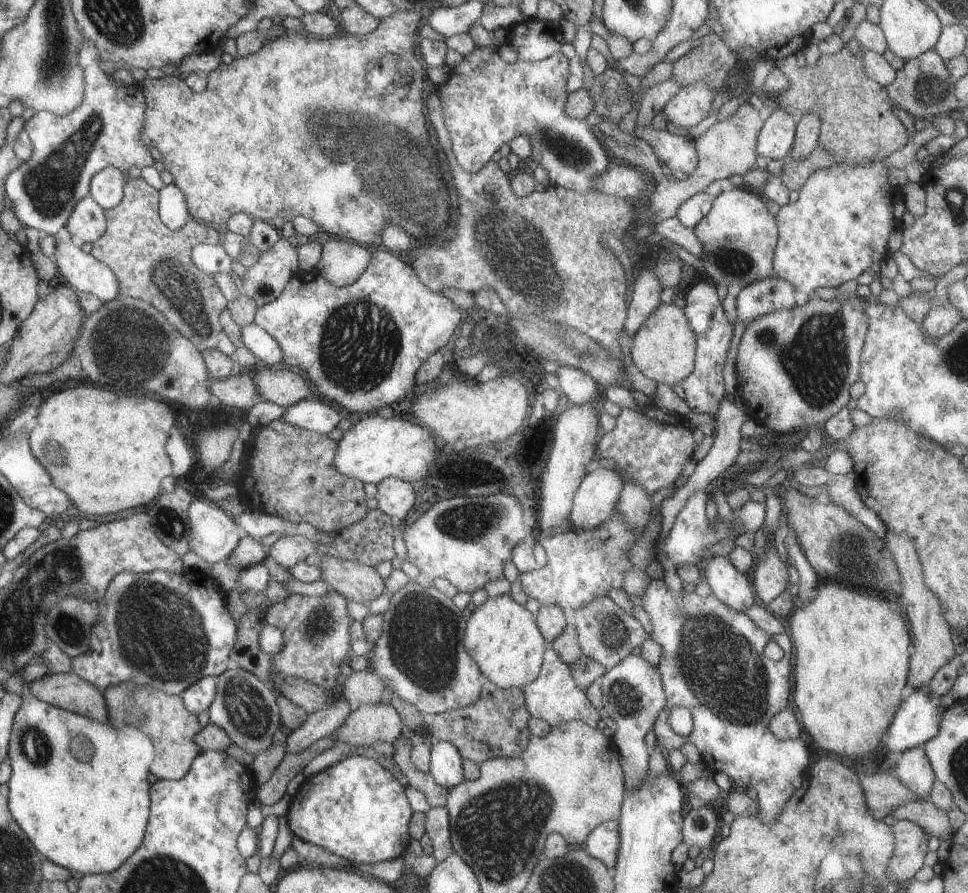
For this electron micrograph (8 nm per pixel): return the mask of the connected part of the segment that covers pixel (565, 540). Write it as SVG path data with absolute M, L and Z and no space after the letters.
M618 509L604 522L592 530L574 527L553 537L544 537L540 544L548 555L548 563L534 572L519 575L524 592L529 598L535 598L539 604L560 606L563 610L576 611L594 598L606 596L611 589L622 589L622 578L633 563L628 558L628 550L638 542L639 536L628 530L624 518Z

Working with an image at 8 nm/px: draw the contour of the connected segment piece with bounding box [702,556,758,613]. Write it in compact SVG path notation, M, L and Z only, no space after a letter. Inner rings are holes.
M714 556L702 572L702 577L710 585L711 595L738 613L744 613L746 608L758 602L749 576L736 570L727 557Z

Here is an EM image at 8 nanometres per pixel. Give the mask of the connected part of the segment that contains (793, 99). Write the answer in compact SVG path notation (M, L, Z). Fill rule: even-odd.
M844 47L832 56L821 56L812 66L804 64L800 68L794 55L775 62L790 82L788 90L776 94L778 109L786 110L796 120L814 112L822 122L820 148L838 154L846 164L881 161L889 153L904 148L910 140L908 130L894 115L886 89L864 73L862 58L862 52L854 54Z

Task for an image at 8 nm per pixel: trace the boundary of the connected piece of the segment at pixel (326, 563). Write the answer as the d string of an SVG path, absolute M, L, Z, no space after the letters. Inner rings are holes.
M322 555L319 558L318 565L320 566L320 570L322 570L321 580L326 582L333 591L342 594L347 601L369 605L373 600L384 594L384 588L386 588L385 581L374 567L360 562L338 559L329 555Z

